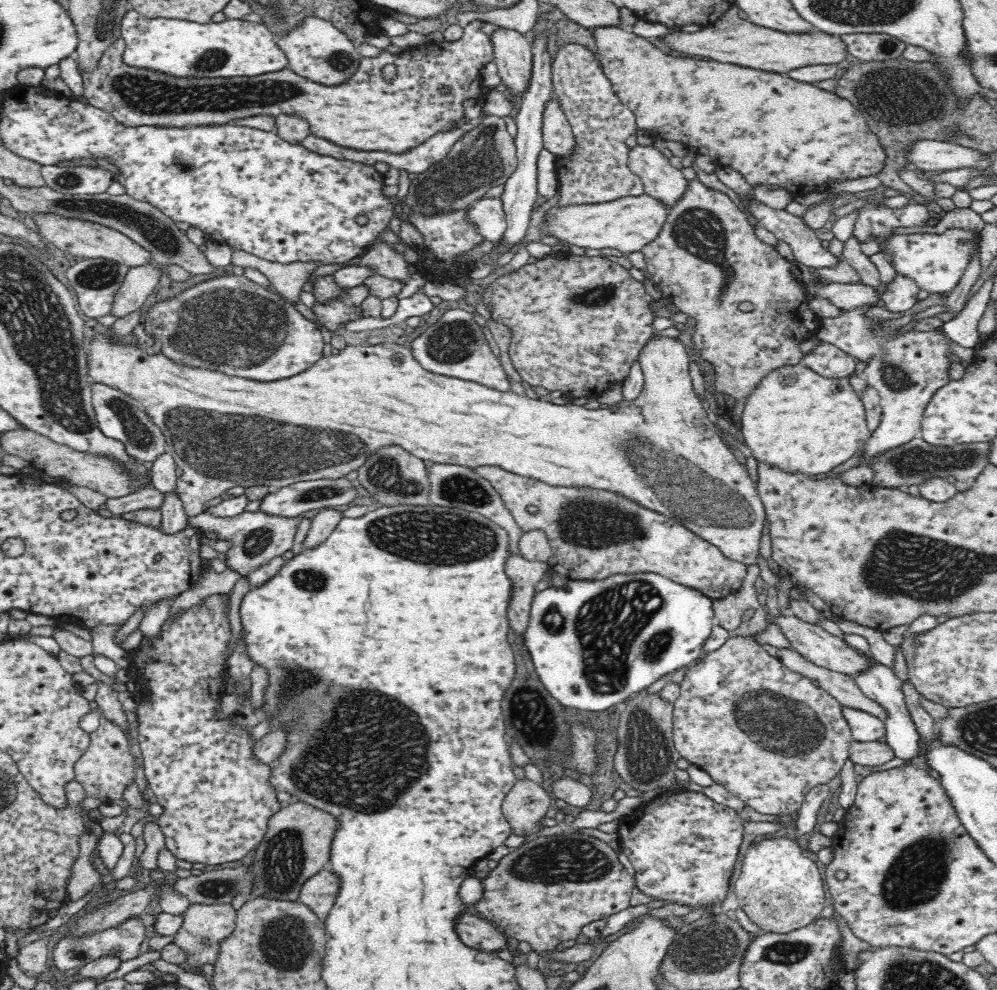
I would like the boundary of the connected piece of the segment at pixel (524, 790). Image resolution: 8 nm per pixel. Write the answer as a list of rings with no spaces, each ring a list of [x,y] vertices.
[[[528,779],[517,780],[512,790],[506,794],[501,811],[508,821],[511,834],[530,836],[542,830],[542,818],[550,808],[550,796],[537,783]]]

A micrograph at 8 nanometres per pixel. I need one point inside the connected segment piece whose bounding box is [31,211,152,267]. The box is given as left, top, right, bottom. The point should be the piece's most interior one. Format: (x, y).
(87, 239)

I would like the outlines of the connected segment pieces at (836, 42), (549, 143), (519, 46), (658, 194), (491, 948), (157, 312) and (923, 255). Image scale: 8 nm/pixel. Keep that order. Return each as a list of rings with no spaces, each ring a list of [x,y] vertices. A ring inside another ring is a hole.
[[[734,4],[731,10],[715,25],[702,27],[697,32],[684,32],[678,28],[670,30],[651,39],[656,49],[665,53],[680,52],[688,57],[729,63],[750,69],[787,74],[790,70],[802,66],[816,64],[838,64],[846,56],[846,45],[840,41],[838,35],[828,35],[816,32],[815,34],[785,34],[776,30],[754,25],[753,22],[738,17],[738,7]]]
[[[548,99],[543,110],[543,149],[552,156],[574,150],[574,133],[557,99]]]
[[[496,26],[490,34],[493,62],[511,92],[524,92],[532,76],[531,44],[518,30]]]
[[[637,144],[629,148],[628,166],[644,183],[644,190],[670,208],[684,192],[687,180],[680,169],[670,165],[658,148]]]
[[[463,913],[458,918],[456,931],[466,946],[480,950],[484,954],[496,954],[509,948],[504,935],[494,927],[493,923],[481,916]]]
[[[243,275],[226,276],[198,284],[173,299],[154,305],[146,313],[145,332],[159,339],[162,353],[176,362],[208,366],[212,370],[254,380],[278,380],[294,376],[324,356],[324,338],[320,328],[266,286],[252,283]]]
[[[950,226],[942,235],[934,232],[891,234],[879,247],[879,252],[884,254],[898,275],[910,279],[919,290],[941,293],[951,291],[960,283],[970,260],[979,254],[980,233]]]

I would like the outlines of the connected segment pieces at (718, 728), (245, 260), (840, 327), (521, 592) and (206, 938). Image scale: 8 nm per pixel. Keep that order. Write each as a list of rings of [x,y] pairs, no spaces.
[[[715,625],[712,627],[710,636],[708,636],[706,642],[702,645],[702,649],[700,660],[693,660],[690,664],[681,666],[673,673],[671,679],[671,681],[680,683],[680,696],[673,702],[673,741],[680,757],[707,770],[714,782],[720,783],[720,785],[726,787],[734,796],[737,796],[745,804],[762,814],[779,814],[782,816],[799,810],[802,802],[804,802],[804,798],[806,798],[806,794],[808,794],[808,790],[832,780],[842,770],[842,766],[844,766],[846,760],[849,759],[849,748],[853,738],[850,725],[846,721],[846,717],[844,717],[844,711],[842,711],[843,705],[830,693],[826,692],[824,688],[816,684],[814,680],[810,679],[810,677],[792,671],[792,669],[784,665],[778,657],[771,655],[751,635],[740,635],[729,638],[727,630]]]
[[[243,250],[233,251],[231,264],[260,270],[268,278],[273,288],[289,300],[299,299],[298,294],[302,286],[308,281],[314,268],[320,265],[319,262],[270,262]]]
[[[862,306],[858,310],[844,310],[841,317],[821,319],[814,336],[860,360],[860,376],[879,392],[882,418],[866,439],[866,444],[862,445],[862,450],[856,454],[858,464],[870,466],[888,450],[920,436],[926,405],[934,391],[950,380],[947,368],[952,362],[948,361],[946,356],[950,353],[942,342],[942,335],[936,330],[914,332],[912,329],[904,335],[890,337],[897,330],[872,329],[871,325],[876,320],[862,318],[861,313],[867,308]]]
[[[509,551],[508,558],[504,561],[504,574],[512,582],[512,596],[508,604],[508,618],[510,626],[516,632],[524,632],[528,624],[528,610],[532,604],[532,594],[536,592],[538,582],[549,568],[550,563],[528,562],[512,551]]]
[[[194,904],[181,914],[183,923],[178,932],[173,936],[173,942],[188,953],[191,962],[196,962],[199,971],[203,963],[212,963],[218,958],[220,941],[229,935],[235,927],[237,910],[226,904]]]

